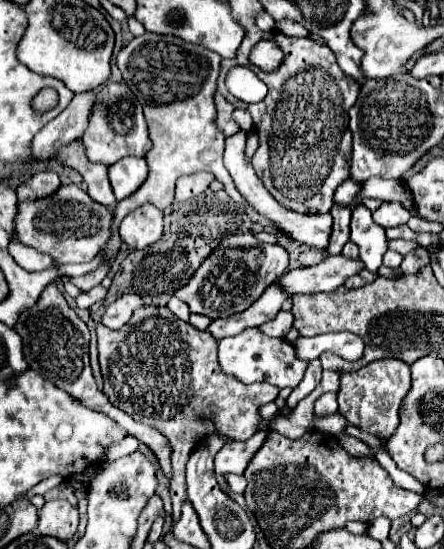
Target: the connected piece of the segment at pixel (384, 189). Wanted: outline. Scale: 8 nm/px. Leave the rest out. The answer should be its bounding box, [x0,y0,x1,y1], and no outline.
[354,177,412,207]

